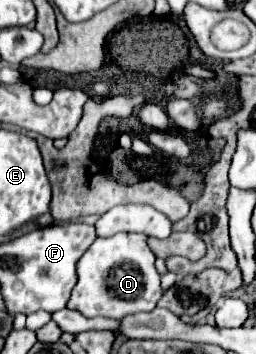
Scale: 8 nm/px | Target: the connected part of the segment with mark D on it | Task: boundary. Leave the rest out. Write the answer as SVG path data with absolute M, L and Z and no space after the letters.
M120 232L112 238L96 238L76 264L78 282L68 300L68 308L86 318L122 318L134 312L148 312L162 298L160 274L154 268L154 252L146 244L144 234Z

